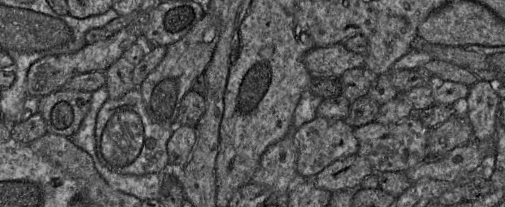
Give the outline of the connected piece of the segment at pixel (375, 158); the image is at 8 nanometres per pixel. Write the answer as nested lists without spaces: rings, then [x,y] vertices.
[[[413,113],[408,118],[392,124],[381,124],[376,121],[354,128],[358,141],[357,154],[365,158],[373,171],[402,171],[422,162],[427,156],[427,139],[429,129],[423,126]]]

